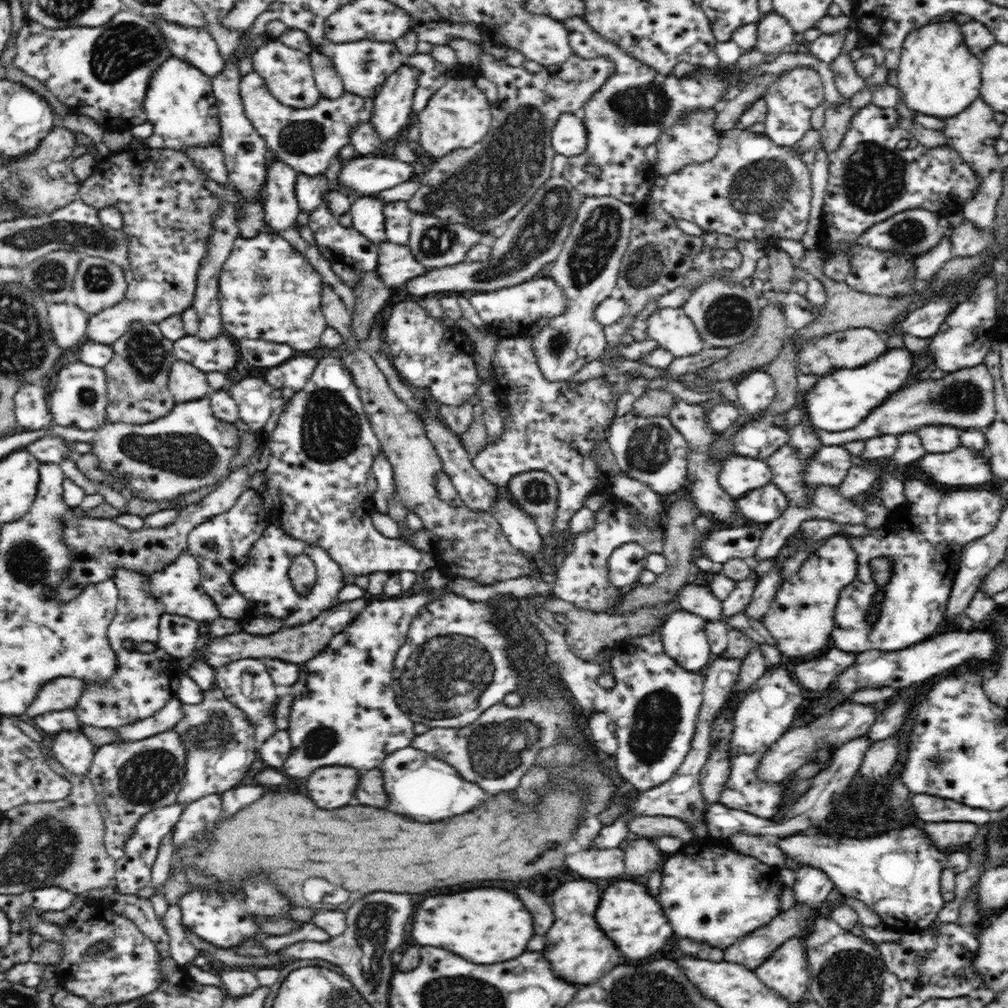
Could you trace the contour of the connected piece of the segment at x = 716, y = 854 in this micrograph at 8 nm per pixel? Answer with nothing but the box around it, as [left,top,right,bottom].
[657,836,783,950]

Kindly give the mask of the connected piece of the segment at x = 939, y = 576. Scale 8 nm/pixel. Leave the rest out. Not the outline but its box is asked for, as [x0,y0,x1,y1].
[831,478,1003,652]

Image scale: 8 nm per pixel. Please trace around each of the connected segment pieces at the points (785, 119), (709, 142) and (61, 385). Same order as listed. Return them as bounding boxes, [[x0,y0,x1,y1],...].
[[763,66,824,145],[653,111,723,176],[48,362,108,430]]

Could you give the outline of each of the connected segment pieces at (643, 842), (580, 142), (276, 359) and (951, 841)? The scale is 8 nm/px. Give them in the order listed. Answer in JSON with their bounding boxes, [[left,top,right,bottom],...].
[[624,837,661,880],[551,114,587,156],[240,339,295,368],[922,822,984,851]]

